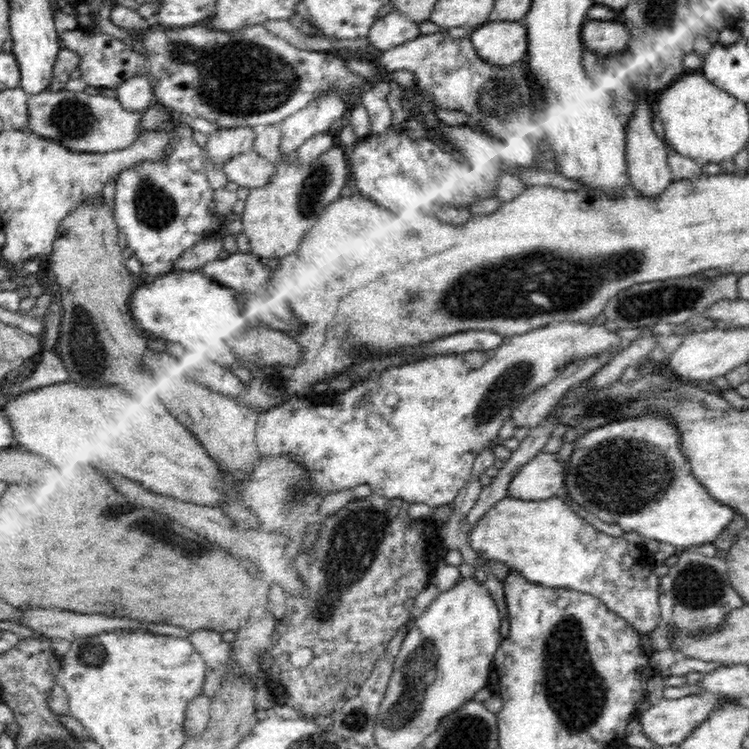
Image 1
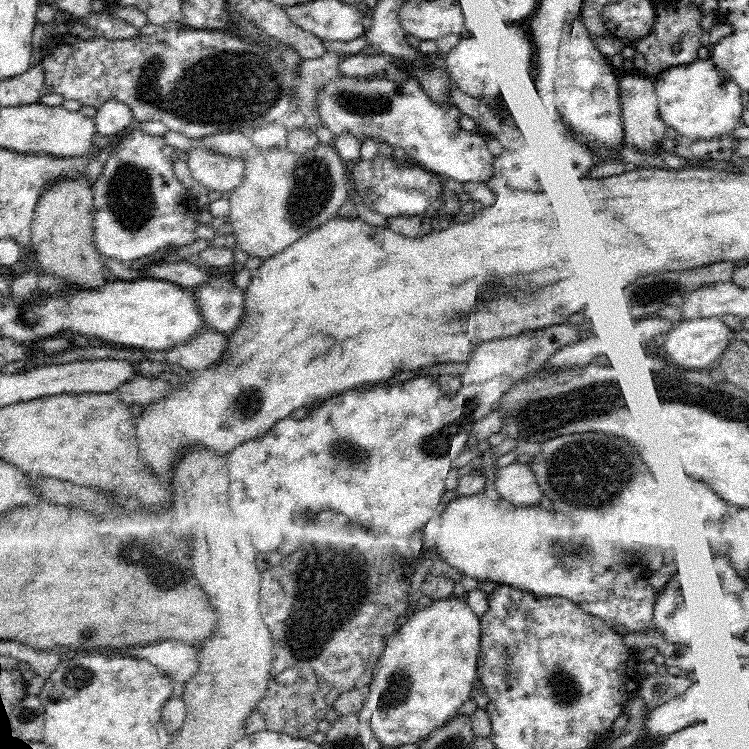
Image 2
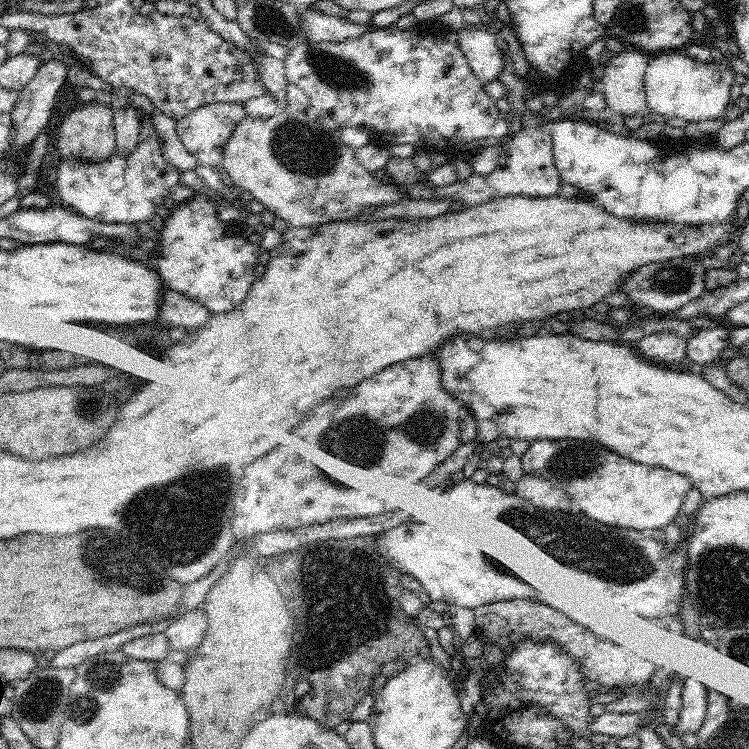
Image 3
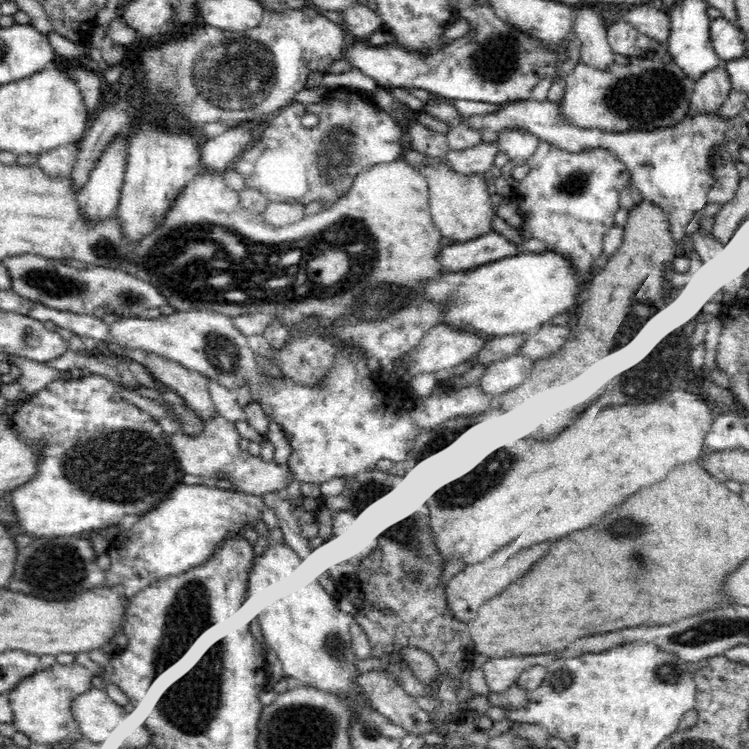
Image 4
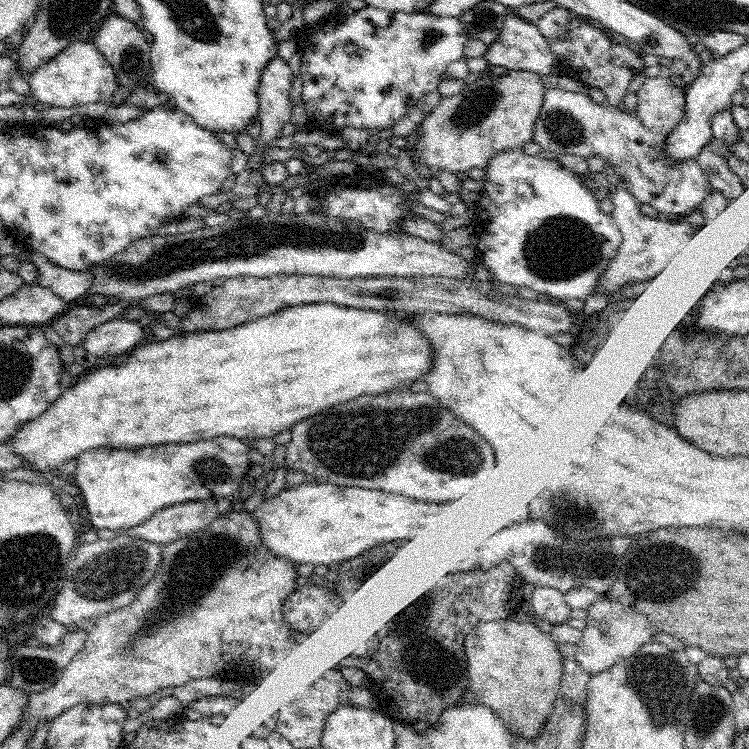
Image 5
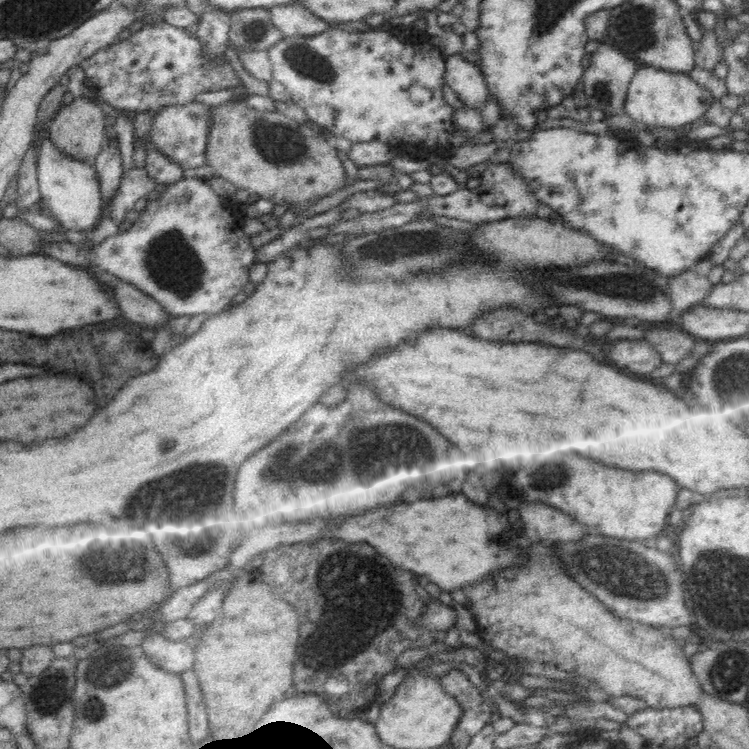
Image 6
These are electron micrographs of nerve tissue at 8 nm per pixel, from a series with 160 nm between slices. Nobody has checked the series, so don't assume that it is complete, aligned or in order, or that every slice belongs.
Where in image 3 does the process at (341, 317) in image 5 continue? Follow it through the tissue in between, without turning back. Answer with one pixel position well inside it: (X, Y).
(548, 387)

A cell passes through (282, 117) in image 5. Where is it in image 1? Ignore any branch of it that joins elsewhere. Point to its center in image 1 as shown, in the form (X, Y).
(504, 44)

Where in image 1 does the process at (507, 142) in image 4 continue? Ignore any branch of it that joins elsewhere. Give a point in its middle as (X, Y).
(226, 144)

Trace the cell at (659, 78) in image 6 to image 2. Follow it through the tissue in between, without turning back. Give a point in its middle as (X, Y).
(699, 101)

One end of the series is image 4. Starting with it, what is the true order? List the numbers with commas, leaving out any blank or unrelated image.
4, 1, 2, 3, 6, 5

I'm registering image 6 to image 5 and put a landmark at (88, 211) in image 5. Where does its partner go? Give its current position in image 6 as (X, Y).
(641, 225)

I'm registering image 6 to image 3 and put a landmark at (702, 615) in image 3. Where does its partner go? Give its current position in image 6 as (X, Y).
(701, 628)

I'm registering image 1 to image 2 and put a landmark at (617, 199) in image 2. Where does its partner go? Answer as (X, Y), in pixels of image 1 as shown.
(612, 209)

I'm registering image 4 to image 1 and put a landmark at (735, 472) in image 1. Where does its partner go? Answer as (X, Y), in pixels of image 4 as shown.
(20, 460)

